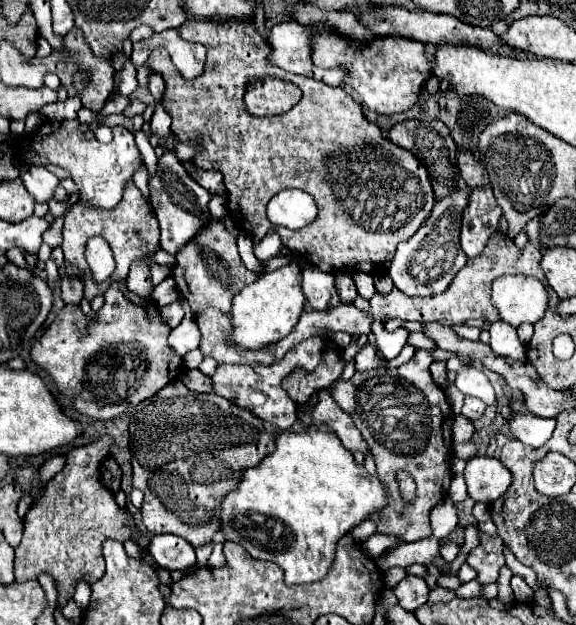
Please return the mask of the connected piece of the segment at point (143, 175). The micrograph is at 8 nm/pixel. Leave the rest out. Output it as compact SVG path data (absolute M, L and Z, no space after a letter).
M142 163L142 167L138 167L138 171L134 173L134 183L138 185L138 189L142 191L142 195L144 195L144 199L148 199L148 169L146 169L146 165Z

